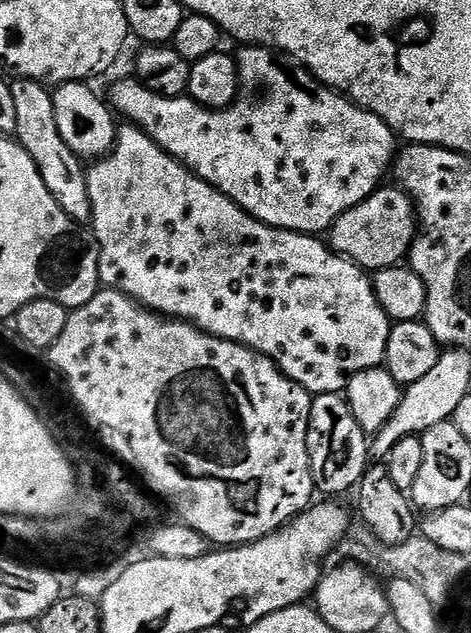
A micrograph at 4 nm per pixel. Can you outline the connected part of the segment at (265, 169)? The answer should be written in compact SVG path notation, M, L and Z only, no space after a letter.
M252 44L249 46L239 47L239 52L236 52L236 59L238 62L238 99L234 101L233 104L229 104L226 108L206 108L203 104L197 104L195 100L191 100L186 96L161 96L160 94L156 94L152 90L148 90L140 81L136 78L129 78L130 80L118 80L114 85L110 88L110 96L108 95L108 103L113 109L115 113L119 117L127 116L129 123L133 125L135 128L141 128L143 132L147 132L148 135L152 137L152 139L159 144L162 149L164 149L168 155L174 156L177 158L180 163L185 166L185 168L189 168L190 171L195 172L198 177L202 180L207 180L209 184L212 185L216 190L220 190L225 194L228 199L232 202L236 202L242 209L248 213L250 216L255 216L260 222L264 222L268 226L272 226L273 228L283 228L284 230L292 230L293 232L304 232L307 234L322 234L325 233L334 223L336 222L336 218L340 218L340 214L344 214L349 208L355 208L360 202L364 202L369 198L374 191L383 183L382 175L385 172L388 172L388 169L391 167L392 161L396 156L396 147L394 148L394 143L396 143L396 137L394 135L394 131L388 127L385 122L383 122L380 117L376 115L374 112L368 111L366 108L362 108L359 104L354 103L353 100L350 100L346 96L342 95L341 92L336 92L334 89L329 88L327 84L322 84L319 82L313 74L311 74L307 68L302 67L301 64L298 63L297 60L294 59L293 56L286 55L285 52L279 52L273 48L264 48L261 44Z

